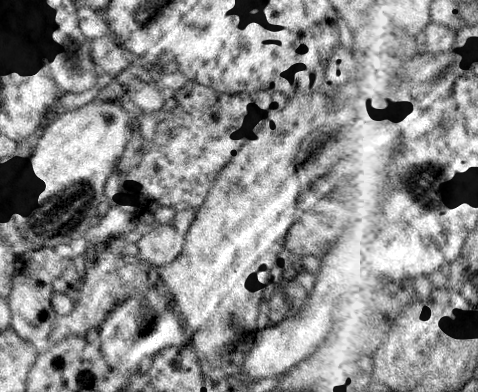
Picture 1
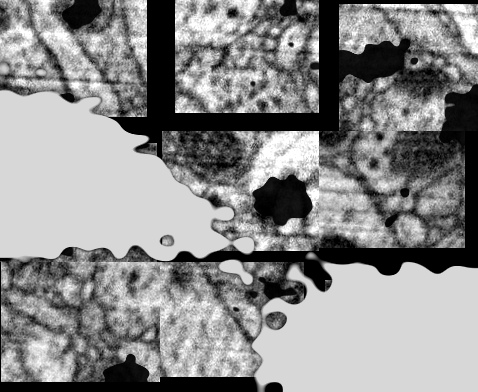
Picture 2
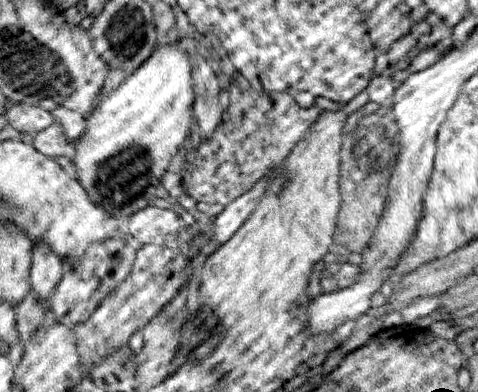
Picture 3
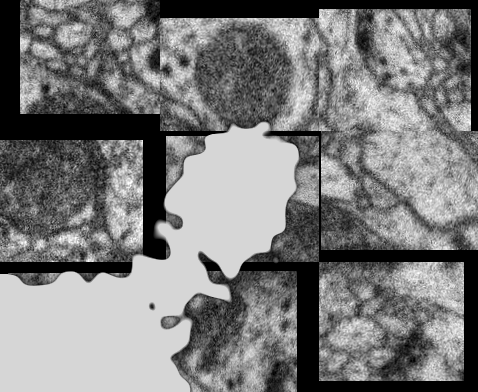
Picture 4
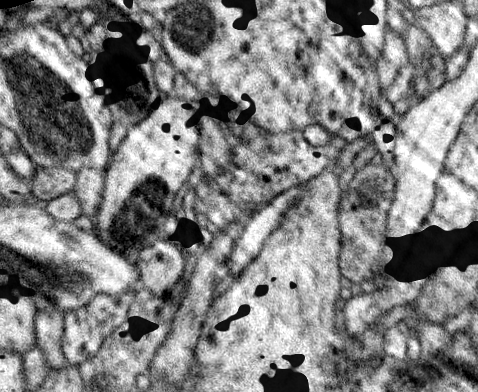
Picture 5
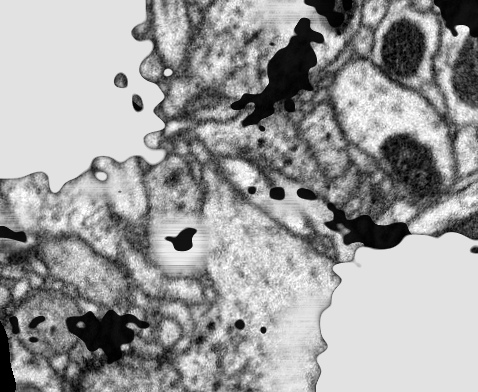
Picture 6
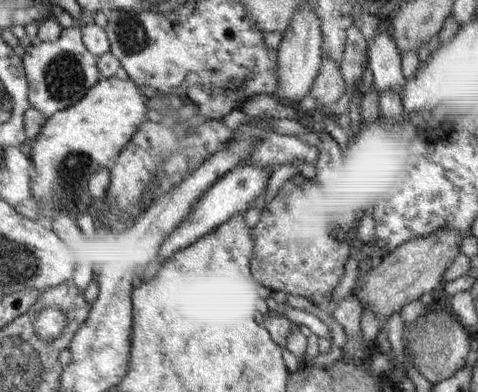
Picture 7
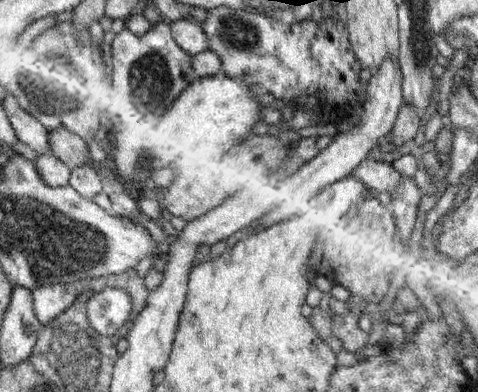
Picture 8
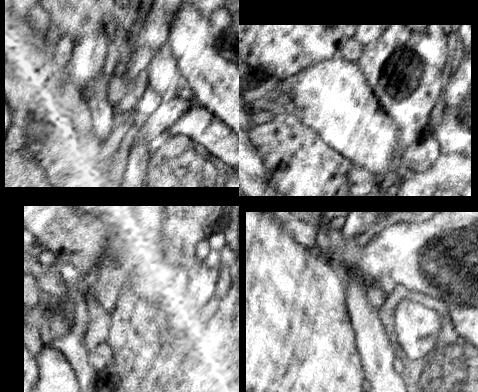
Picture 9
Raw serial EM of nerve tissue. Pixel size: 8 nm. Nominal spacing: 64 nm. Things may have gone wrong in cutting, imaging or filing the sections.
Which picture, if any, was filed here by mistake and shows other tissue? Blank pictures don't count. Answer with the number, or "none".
4

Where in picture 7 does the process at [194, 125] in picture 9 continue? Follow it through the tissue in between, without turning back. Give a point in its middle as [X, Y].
[233, 194]

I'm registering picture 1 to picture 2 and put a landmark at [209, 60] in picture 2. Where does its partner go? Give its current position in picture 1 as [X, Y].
[238, 106]

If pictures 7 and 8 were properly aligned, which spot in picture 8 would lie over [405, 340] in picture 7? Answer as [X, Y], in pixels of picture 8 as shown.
[476, 335]

